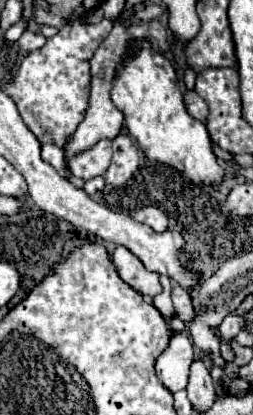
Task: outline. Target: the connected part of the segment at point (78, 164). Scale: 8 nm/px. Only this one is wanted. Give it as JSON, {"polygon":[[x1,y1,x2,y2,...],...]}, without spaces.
{"polygon":[[102,139,92,149,70,159,70,171,72,171,72,175,82,177,84,181,88,181,96,175,104,177,106,169,110,167,110,157,112,157,112,141]]}

